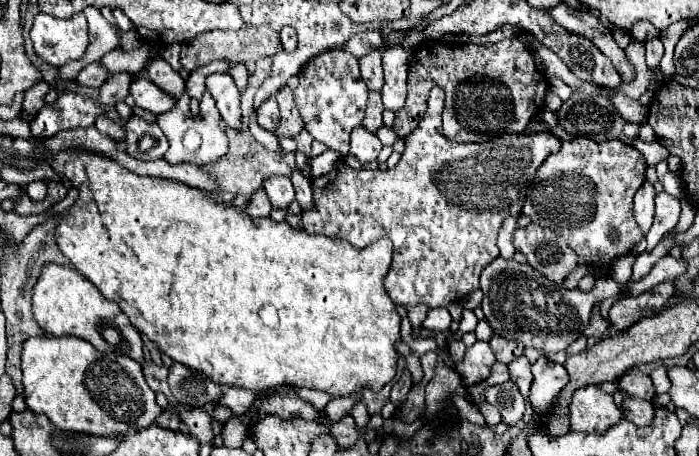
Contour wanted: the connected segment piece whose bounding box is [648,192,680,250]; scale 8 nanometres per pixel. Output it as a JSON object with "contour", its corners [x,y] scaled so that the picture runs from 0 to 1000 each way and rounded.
{"contour":[[[944,421],[938,430],[938,469],[936,491],[930,500],[927,548],[933,548],[944,531],[944,522],[970,491],[970,474],[973,474],[973,439],[967,430]]]}

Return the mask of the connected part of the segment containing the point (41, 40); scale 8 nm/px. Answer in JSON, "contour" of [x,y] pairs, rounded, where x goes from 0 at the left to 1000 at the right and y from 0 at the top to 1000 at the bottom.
{"contour":[[[57,26],[43,61],[43,83],[54,127],[83,149],[120,118],[126,101],[126,48],[117,26],[97,44]]]}

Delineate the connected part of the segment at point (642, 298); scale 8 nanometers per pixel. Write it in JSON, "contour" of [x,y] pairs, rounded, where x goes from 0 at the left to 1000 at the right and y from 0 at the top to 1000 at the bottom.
{"contour":[[[953,614],[930,636],[924,636],[916,649],[901,649],[901,654],[887,654],[884,662],[876,667],[870,697],[881,724],[896,724],[907,706],[913,706],[918,693],[936,693],[941,689],[956,649],[964,640],[964,614]]]}

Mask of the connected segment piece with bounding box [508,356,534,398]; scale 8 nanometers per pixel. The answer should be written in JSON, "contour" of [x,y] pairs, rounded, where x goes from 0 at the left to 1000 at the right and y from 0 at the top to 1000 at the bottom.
{"contour":[[[744,781],[738,785],[735,794],[727,798],[730,807],[730,820],[732,820],[732,833],[741,842],[744,860],[755,873],[758,868],[758,846],[761,846],[761,816],[758,816],[758,794],[753,781]]]}

